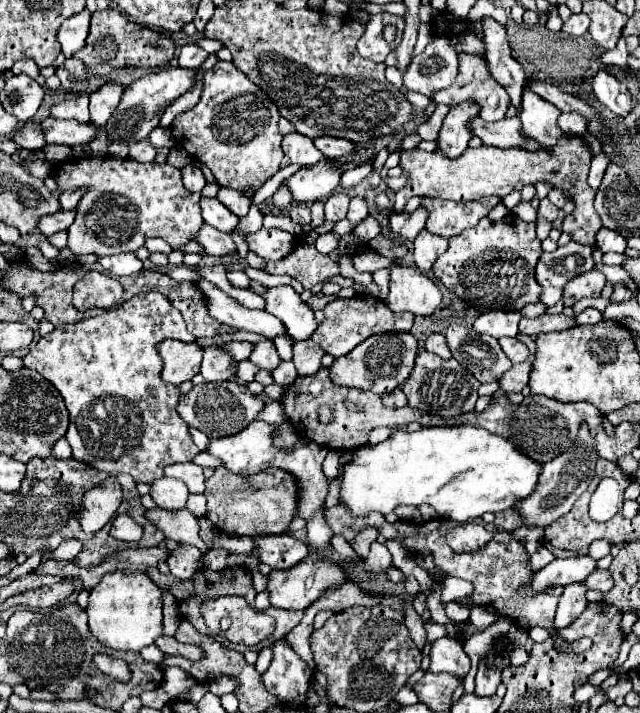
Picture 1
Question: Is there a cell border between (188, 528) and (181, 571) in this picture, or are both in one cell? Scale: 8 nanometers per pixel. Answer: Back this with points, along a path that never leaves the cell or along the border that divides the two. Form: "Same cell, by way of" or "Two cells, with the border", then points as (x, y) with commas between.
Two cells, with the border (181, 544), (197, 546), (204, 555)

